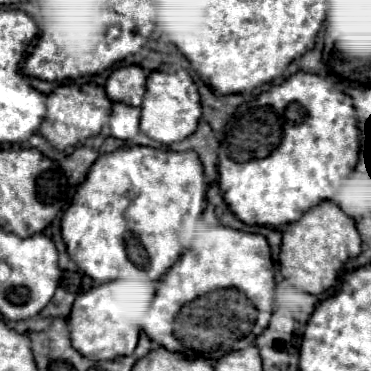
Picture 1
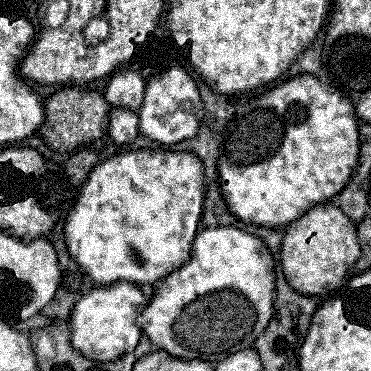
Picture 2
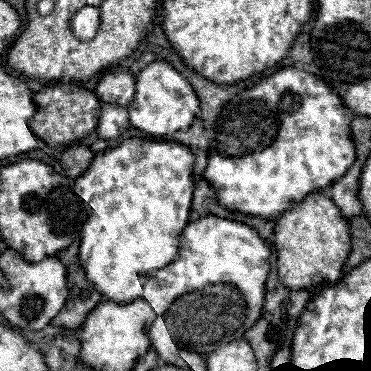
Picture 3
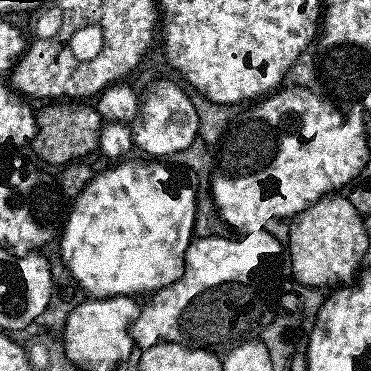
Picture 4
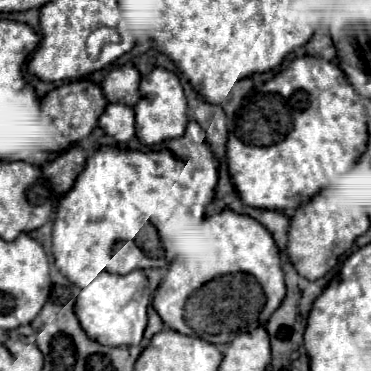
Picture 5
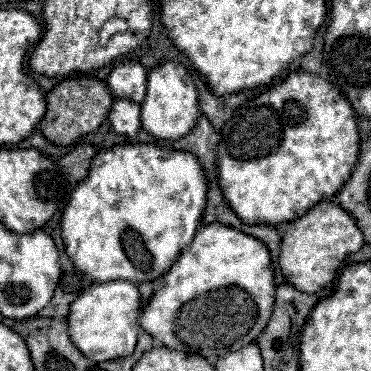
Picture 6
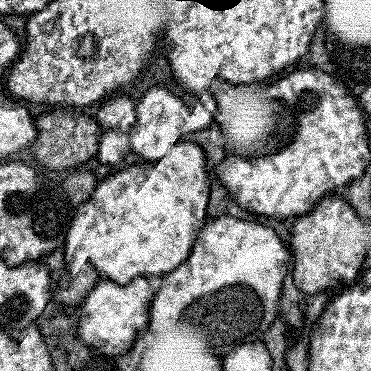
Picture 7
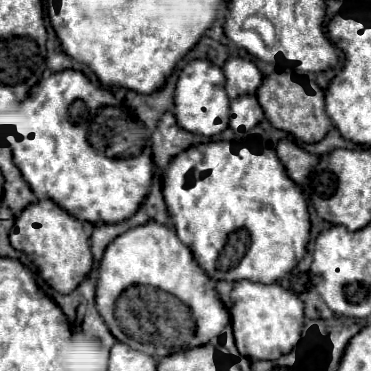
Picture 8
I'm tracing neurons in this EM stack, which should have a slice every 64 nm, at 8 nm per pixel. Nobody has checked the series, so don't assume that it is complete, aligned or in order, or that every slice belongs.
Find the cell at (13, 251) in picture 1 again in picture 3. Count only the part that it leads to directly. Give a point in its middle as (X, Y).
(37, 292)

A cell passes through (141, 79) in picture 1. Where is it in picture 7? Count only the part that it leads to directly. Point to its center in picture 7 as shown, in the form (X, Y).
(119, 113)

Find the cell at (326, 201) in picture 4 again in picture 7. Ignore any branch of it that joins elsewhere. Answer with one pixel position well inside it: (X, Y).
(329, 246)

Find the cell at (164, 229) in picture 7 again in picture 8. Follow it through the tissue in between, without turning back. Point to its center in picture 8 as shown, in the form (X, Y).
(215, 189)

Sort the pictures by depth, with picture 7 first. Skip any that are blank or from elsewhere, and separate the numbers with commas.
7, 3, 4, 2, 1, 6, 8, 5

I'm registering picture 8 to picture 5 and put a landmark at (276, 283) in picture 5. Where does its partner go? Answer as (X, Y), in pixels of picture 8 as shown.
(102, 295)

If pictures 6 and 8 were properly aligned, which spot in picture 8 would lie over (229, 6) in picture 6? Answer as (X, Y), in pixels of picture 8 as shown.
(141, 6)

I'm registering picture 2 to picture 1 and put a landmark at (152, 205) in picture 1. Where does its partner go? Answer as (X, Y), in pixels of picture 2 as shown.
(152, 205)

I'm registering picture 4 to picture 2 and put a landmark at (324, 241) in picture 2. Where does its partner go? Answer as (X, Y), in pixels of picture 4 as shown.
(331, 231)

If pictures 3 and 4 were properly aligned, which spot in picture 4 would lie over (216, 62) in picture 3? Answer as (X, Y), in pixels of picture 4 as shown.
(218, 83)

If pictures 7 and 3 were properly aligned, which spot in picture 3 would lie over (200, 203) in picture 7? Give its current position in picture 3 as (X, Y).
(184, 203)

